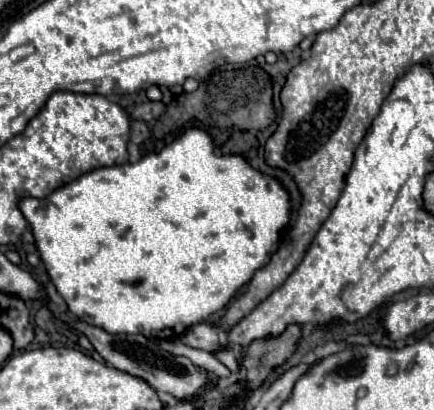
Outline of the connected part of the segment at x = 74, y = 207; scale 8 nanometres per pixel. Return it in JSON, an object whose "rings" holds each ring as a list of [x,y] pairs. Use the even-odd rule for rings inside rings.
{"rings":[[[187,129],[185,135],[181,135],[171,145],[163,147],[159,153],[139,159],[133,165],[125,163],[117,167],[99,167],[95,171],[89,171],[87,175],[81,175],[73,183],[59,187],[45,199],[25,197],[19,201],[19,209],[21,213],[25,211],[25,219],[33,231],[37,251],[41,253],[41,261],[57,293],[65,299],[69,311],[75,317],[107,333],[141,333],[145,337],[157,337],[157,339],[175,339],[191,325],[205,321],[213,313],[219,313],[229,303],[229,299],[237,293],[237,289],[245,285],[251,279],[251,275],[259,267],[263,267],[271,259],[271,255],[277,251],[281,233],[287,227],[289,213],[291,213],[289,195],[279,185],[279,181],[275,181],[273,177],[261,175],[259,171],[249,167],[249,163],[239,155],[217,157],[213,153],[213,141],[203,129]]]}

